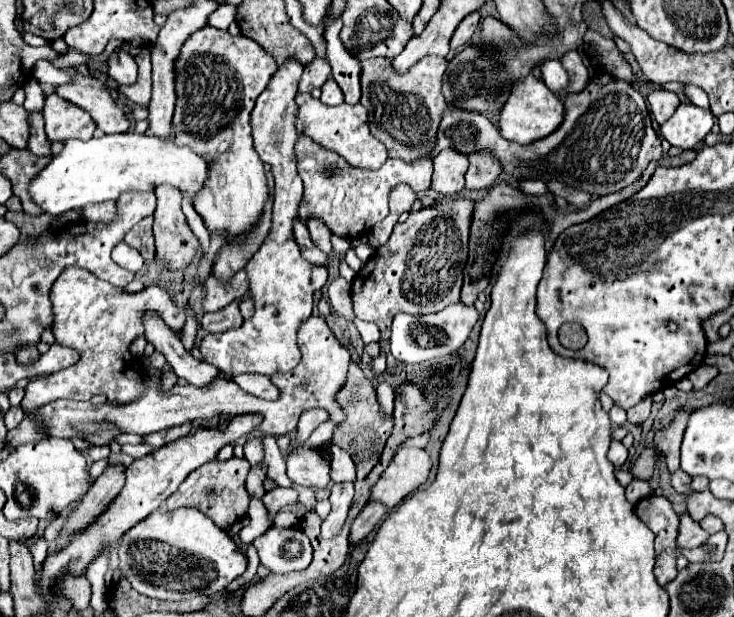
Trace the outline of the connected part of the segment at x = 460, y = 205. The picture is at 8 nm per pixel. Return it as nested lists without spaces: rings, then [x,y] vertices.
[[[462,195],[444,197],[442,201],[418,209],[410,213],[406,223],[396,223],[388,243],[376,249],[376,257],[366,263],[352,281],[352,303],[354,313],[362,321],[372,321],[380,329],[380,341],[390,339],[390,325],[396,313],[406,311],[410,315],[428,315],[442,311],[444,307],[460,301],[460,287],[462,287],[462,269],[466,265],[468,255],[468,237],[470,225],[474,215],[474,201]]]

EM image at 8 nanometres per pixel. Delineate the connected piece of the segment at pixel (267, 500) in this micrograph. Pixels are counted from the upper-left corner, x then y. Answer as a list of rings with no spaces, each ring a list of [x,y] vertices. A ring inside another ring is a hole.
[[[274,487],[272,491],[268,491],[268,493],[262,497],[270,519],[274,519],[274,515],[276,515],[282,507],[286,507],[286,505],[290,505],[290,503],[296,503],[297,500],[298,493],[296,490],[294,488],[284,487]]]

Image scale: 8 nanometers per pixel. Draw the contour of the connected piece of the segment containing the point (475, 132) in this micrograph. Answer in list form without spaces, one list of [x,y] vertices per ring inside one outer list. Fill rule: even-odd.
[[[614,79],[606,85],[590,81],[584,91],[564,97],[564,109],[564,121],[554,133],[550,133],[546,139],[518,145],[502,139],[496,125],[484,115],[454,111],[454,107],[448,107],[438,129],[438,147],[434,149],[434,155],[442,149],[456,149],[464,155],[490,153],[500,161],[502,171],[518,181],[558,179],[572,189],[586,191],[596,197],[628,187],[644,173],[652,159],[658,161],[664,155],[660,139],[652,129],[644,97],[628,81]]]

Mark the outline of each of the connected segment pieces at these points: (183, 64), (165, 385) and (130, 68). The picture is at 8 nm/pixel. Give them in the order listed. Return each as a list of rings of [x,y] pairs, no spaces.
[[[210,25],[192,33],[174,61],[174,143],[190,147],[210,163],[208,179],[196,193],[194,209],[202,215],[210,231],[226,231],[228,239],[250,231],[270,197],[262,161],[252,145],[250,113],[274,71],[274,57],[258,43]]]
[[[172,369],[170,371],[164,371],[162,377],[160,377],[160,391],[162,393],[168,393],[176,383],[178,383],[178,377],[174,375],[174,371]]]
[[[120,49],[118,53],[112,53],[108,59],[108,75],[118,85],[132,85],[138,79],[138,65],[132,59],[132,55],[126,49]]]

